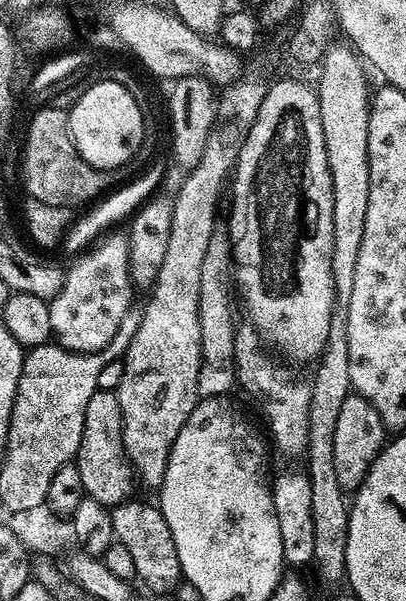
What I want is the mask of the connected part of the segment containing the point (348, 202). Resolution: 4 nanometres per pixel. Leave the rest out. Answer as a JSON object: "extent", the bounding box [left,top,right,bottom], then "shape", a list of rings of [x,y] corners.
{"extent":[305,46,369,578],"shape":[[[331,46],[321,59],[323,73],[317,83],[321,130],[325,138],[325,154],[333,182],[333,276],[335,282],[335,309],[329,326],[327,345],[314,365],[315,377],[309,380],[309,418],[307,419],[308,456],[305,471],[309,486],[313,486],[313,550],[314,567],[323,578],[346,577],[345,550],[348,546],[349,500],[337,482],[333,471],[333,430],[337,430],[337,417],[345,398],[352,395],[349,382],[349,354],[347,342],[347,306],[353,288],[353,270],[357,264],[357,250],[361,248],[361,234],[365,232],[365,210],[369,210],[369,91],[367,76],[360,57],[350,47]]]}

